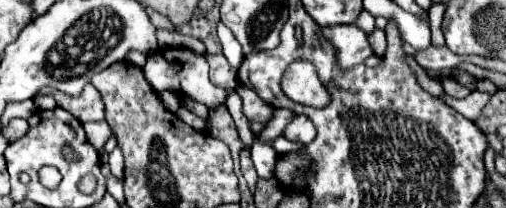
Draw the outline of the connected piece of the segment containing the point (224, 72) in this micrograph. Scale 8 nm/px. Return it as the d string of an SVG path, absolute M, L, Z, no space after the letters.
M205 53L204 55L212 68L214 84L228 91L235 90L237 85L239 85L239 81L237 81L238 70L229 65L223 54L210 55Z

